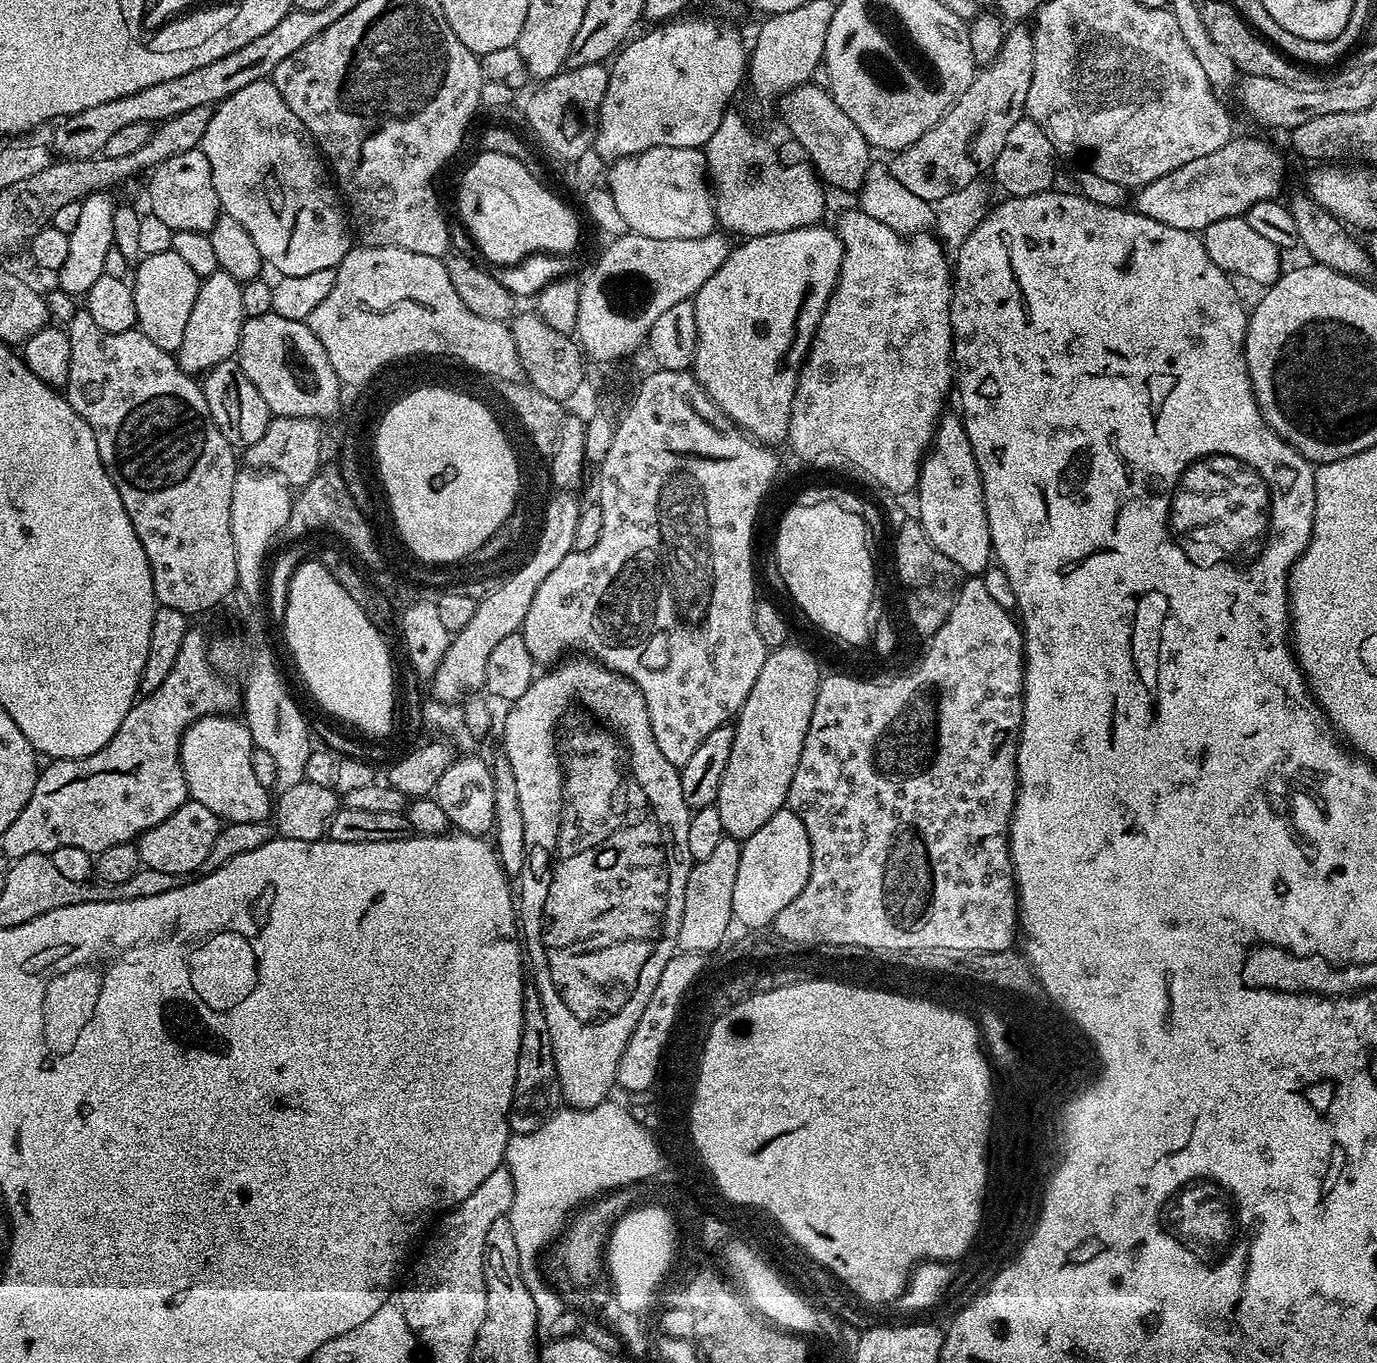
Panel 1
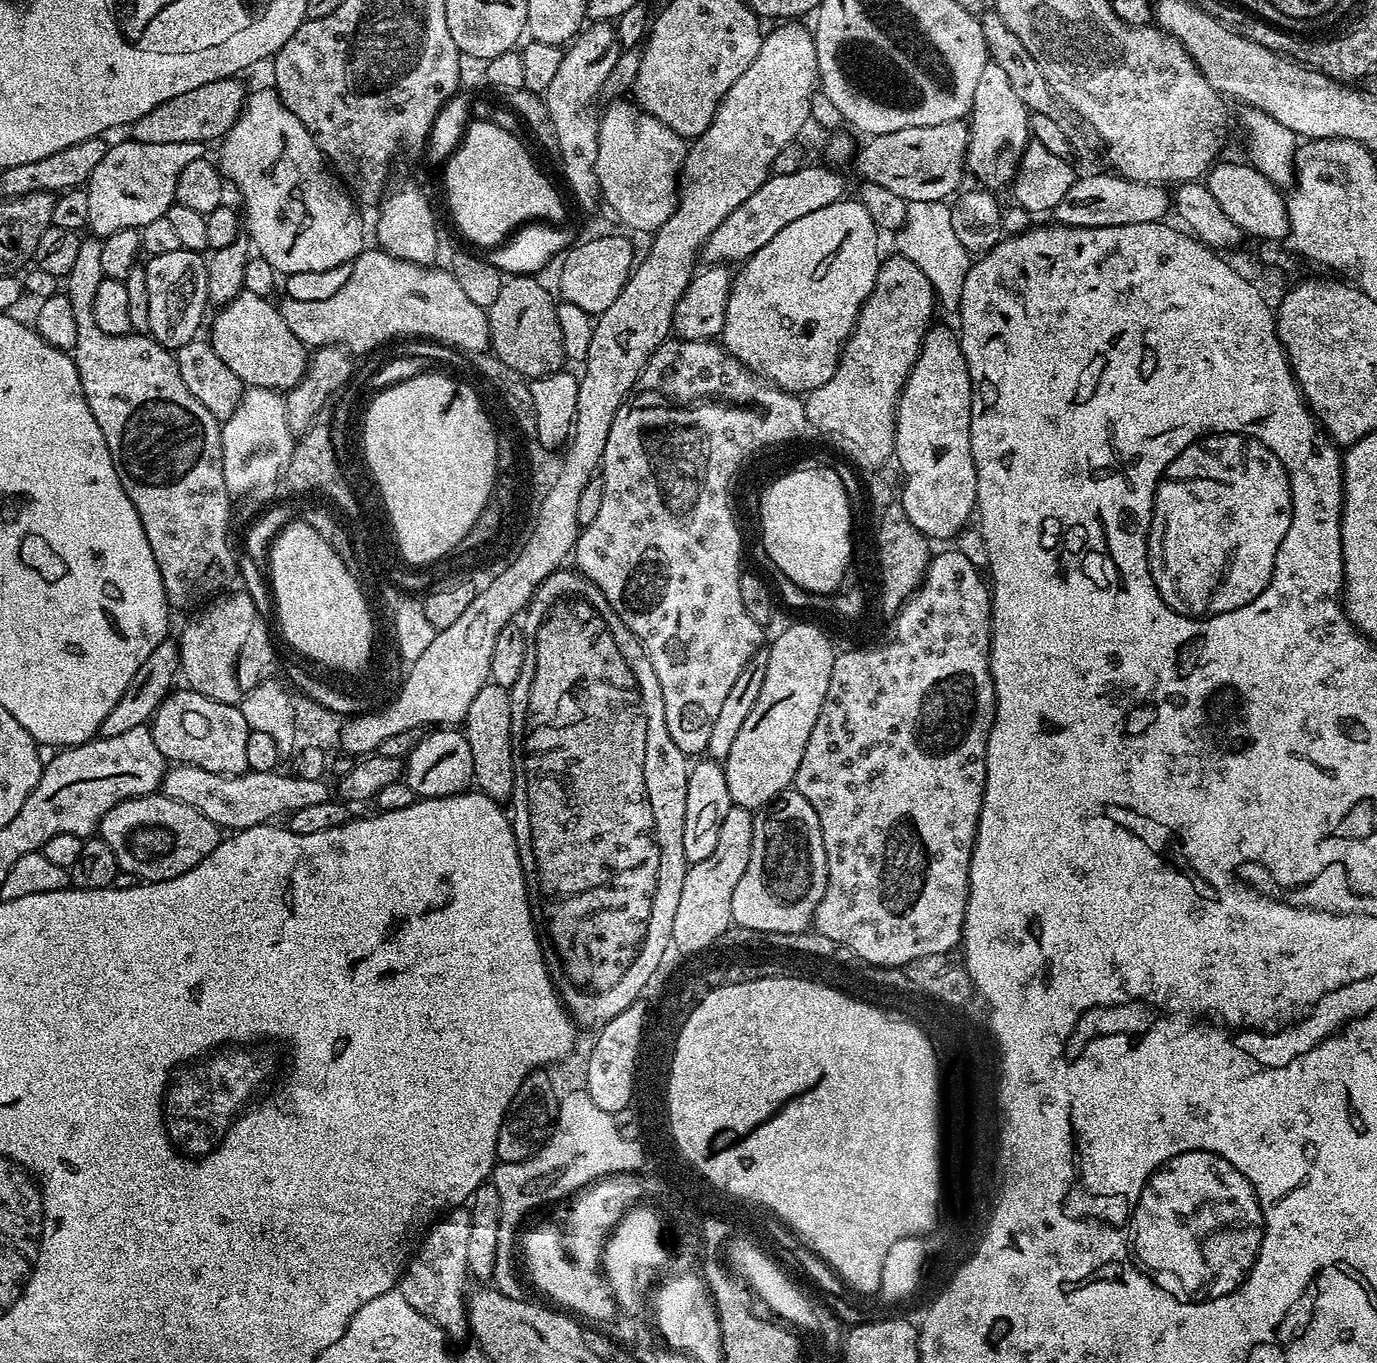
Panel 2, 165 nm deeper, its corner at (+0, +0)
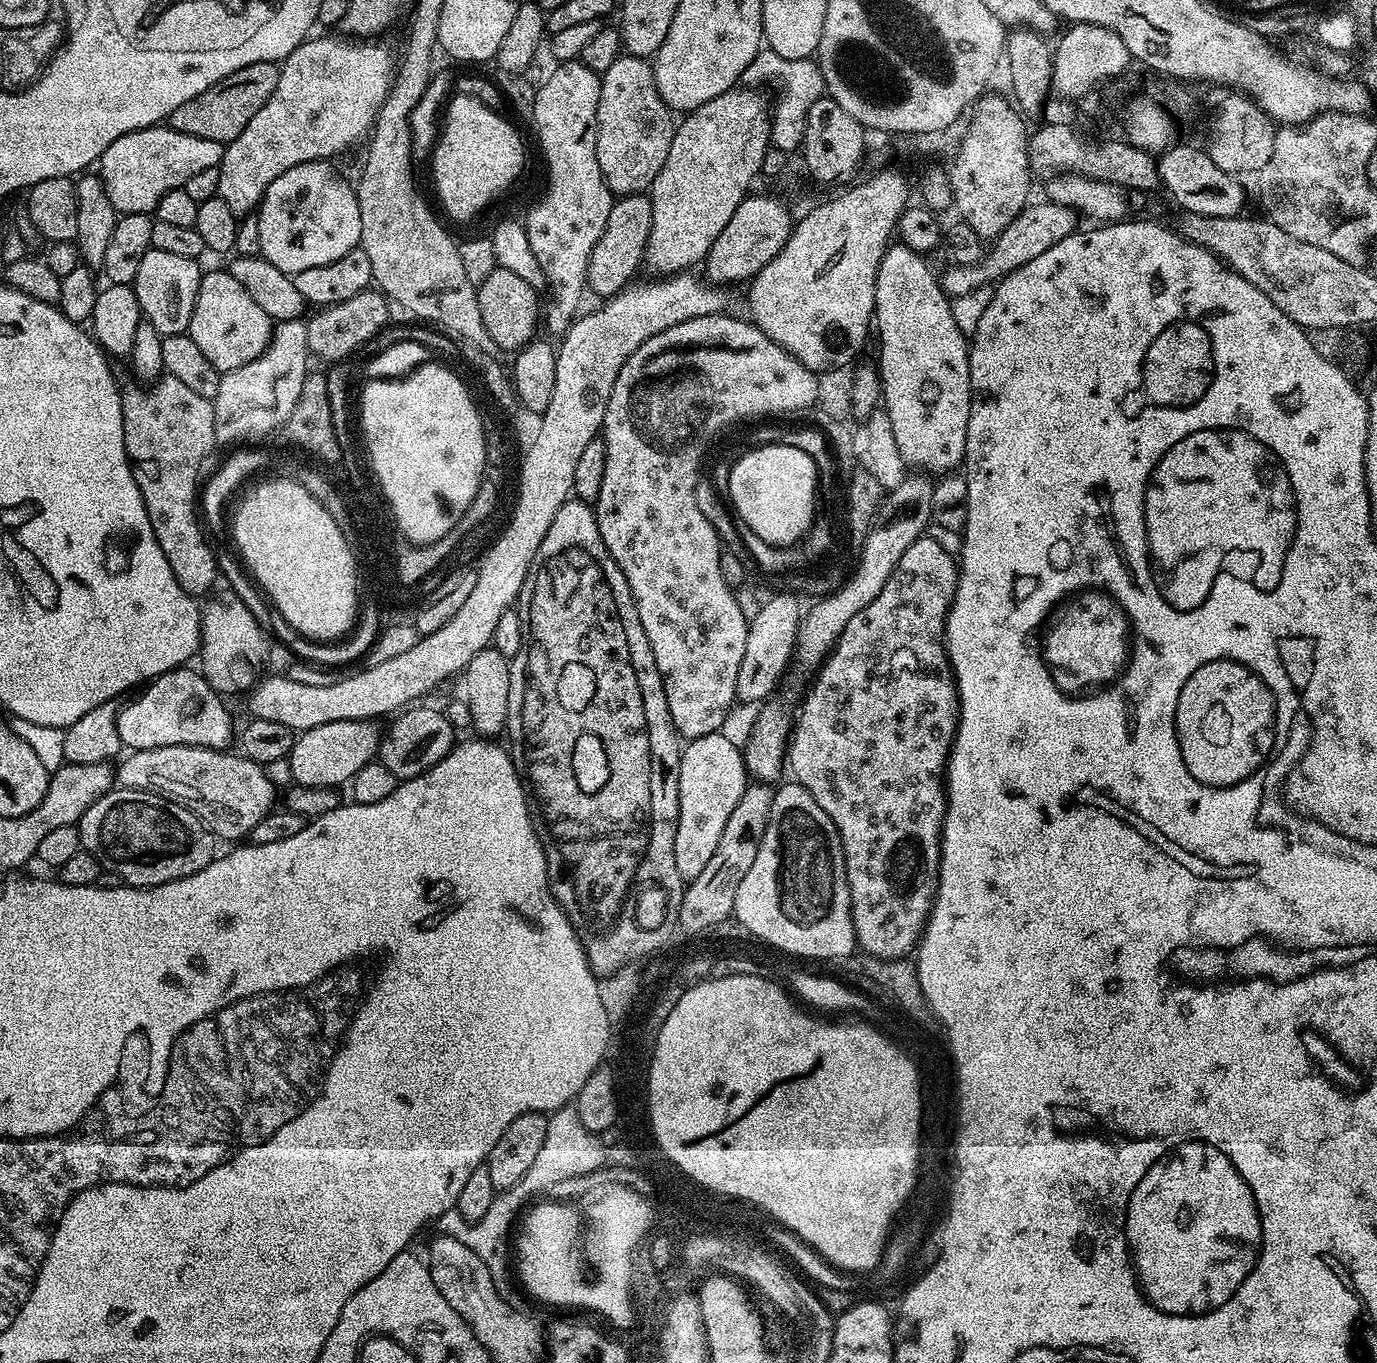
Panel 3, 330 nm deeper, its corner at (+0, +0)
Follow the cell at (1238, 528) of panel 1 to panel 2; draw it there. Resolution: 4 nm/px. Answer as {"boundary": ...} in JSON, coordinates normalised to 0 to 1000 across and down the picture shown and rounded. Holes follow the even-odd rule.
{"boundary":[[[871,314],[863,326],[858,326],[858,333],[850,339],[840,357],[840,365],[837,369],[837,385],[834,390],[834,417],[837,422],[838,430],[850,445],[860,455],[860,458],[874,458],[874,464],[877,464],[877,458],[880,455],[886,455],[886,452],[895,452],[895,449],[903,449],[903,446],[909,446],[921,431],[924,431],[924,426],[927,426],[927,411],[930,411],[930,402],[932,402],[932,396],[935,396],[935,390],[938,390],[938,384],[941,384],[941,358],[938,358],[938,343],[930,337],[930,332],[921,326],[921,323],[915,323],[912,317],[903,317],[903,314]]]}

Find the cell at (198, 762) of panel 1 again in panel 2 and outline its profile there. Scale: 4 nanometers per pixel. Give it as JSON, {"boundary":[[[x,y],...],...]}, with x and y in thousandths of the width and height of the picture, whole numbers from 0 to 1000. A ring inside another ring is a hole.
{"boundary":[[[136,503],[131,505],[131,508],[123,508],[109,529],[112,547],[118,550],[120,558],[145,563],[163,569],[176,569],[181,566],[179,541],[182,535],[174,519],[153,514]]]}

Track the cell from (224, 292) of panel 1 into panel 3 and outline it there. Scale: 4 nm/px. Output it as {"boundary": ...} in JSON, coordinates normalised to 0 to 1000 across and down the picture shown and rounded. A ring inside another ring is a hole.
{"boundary":[[[232,26],[230,29],[224,28],[215,34],[203,48],[201,63],[182,87],[179,95],[163,106],[163,115],[158,121],[160,127],[157,143],[163,146],[164,151],[167,151],[173,160],[181,158],[188,150],[196,134],[211,122],[225,117],[238,117],[243,112],[250,112],[255,106],[260,105],[261,102],[264,103],[269,97],[275,79],[285,63],[288,45],[285,44],[285,38],[280,33],[273,32],[276,31],[259,31],[247,26]]]}

